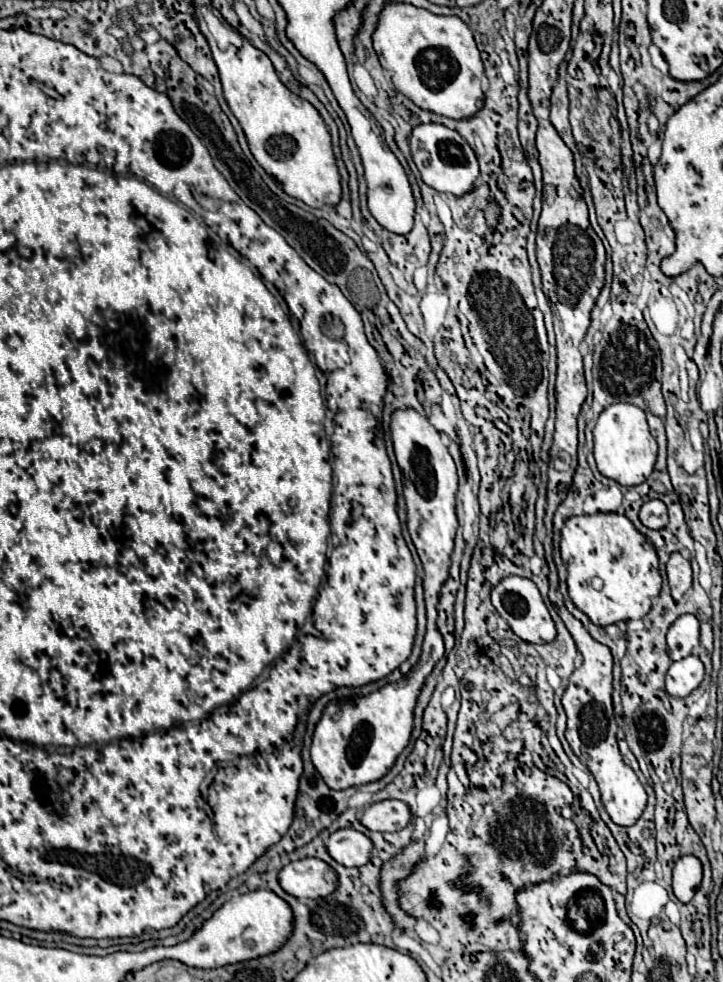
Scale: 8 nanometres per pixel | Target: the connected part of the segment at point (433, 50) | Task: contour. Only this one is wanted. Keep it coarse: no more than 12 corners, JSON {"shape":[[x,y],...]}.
{"shape":[[385,2],[373,48],[395,90],[455,120],[483,106],[457,16]]}

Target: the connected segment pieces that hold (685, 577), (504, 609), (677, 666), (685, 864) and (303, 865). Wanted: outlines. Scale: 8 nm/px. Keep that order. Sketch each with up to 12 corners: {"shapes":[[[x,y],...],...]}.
{"shapes":[[[679,552],[667,562],[671,596],[679,602],[691,586],[691,564]],[[503,578],[491,604],[531,644],[557,636],[529,578]],[[691,654],[671,664],[665,690],[685,698],[703,682],[703,662]],[[683,856],[673,868],[673,894],[687,904],[695,896],[701,862]],[[301,858],[279,872],[295,898],[325,898],[337,874],[319,858]]]}

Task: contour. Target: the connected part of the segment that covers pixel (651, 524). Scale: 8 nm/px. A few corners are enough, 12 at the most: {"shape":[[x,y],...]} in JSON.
{"shape":[[661,500],[641,506],[639,520],[651,530],[667,524],[667,508]]}

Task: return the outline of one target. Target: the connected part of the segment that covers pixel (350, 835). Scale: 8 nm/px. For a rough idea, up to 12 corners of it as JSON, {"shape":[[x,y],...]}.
{"shape":[[351,828],[333,832],[329,856],[343,866],[363,866],[371,840]]}

